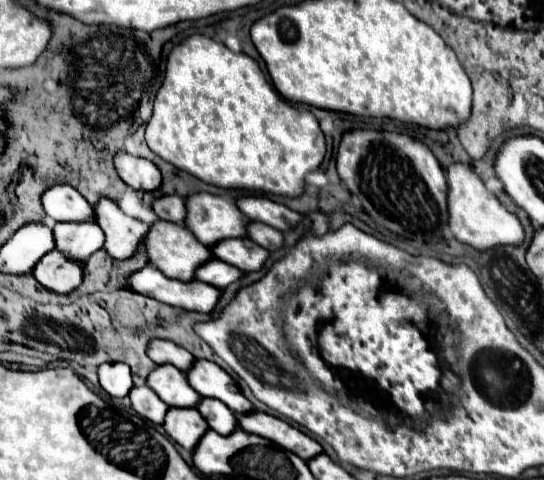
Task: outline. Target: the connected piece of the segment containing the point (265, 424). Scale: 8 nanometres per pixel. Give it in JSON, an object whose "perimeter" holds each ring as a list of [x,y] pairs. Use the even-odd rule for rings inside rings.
{"perimeter":[[[249,411],[245,415],[237,415],[237,419],[239,419],[241,429],[265,437],[265,439],[277,443],[279,447],[293,451],[295,455],[299,455],[305,461],[323,451],[321,445],[313,437],[305,435],[303,431],[289,425],[287,421],[281,421],[263,411]]]}

